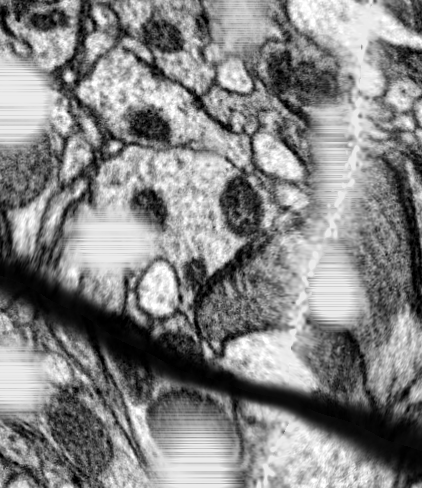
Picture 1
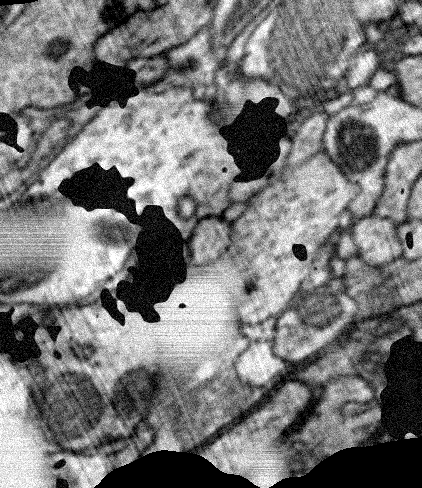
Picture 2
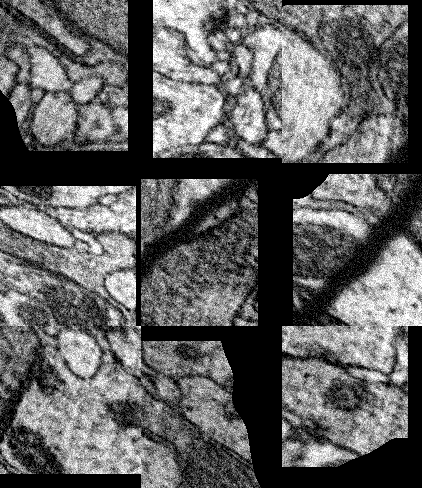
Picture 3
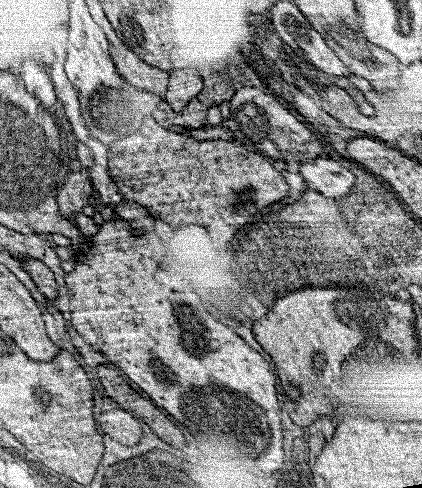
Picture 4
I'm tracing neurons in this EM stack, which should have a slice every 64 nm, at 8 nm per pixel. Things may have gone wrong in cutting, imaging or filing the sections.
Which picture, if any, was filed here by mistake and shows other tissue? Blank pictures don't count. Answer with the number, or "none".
none

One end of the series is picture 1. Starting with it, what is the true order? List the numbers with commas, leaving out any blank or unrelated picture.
1, 3, 4, 2

